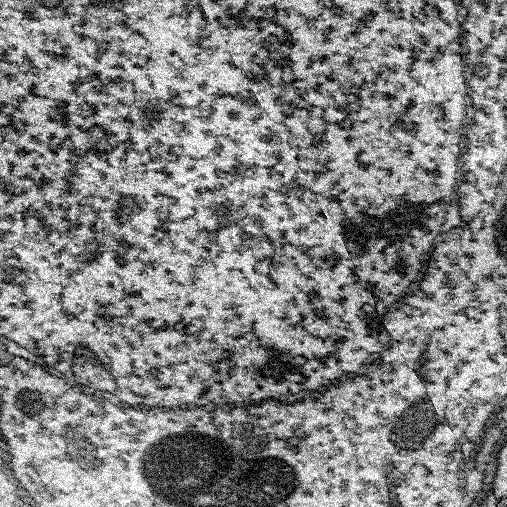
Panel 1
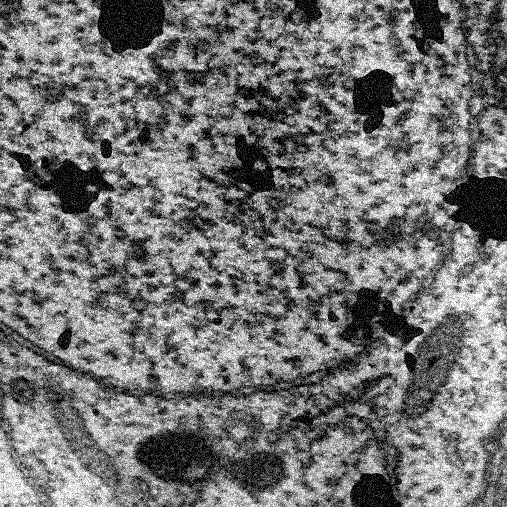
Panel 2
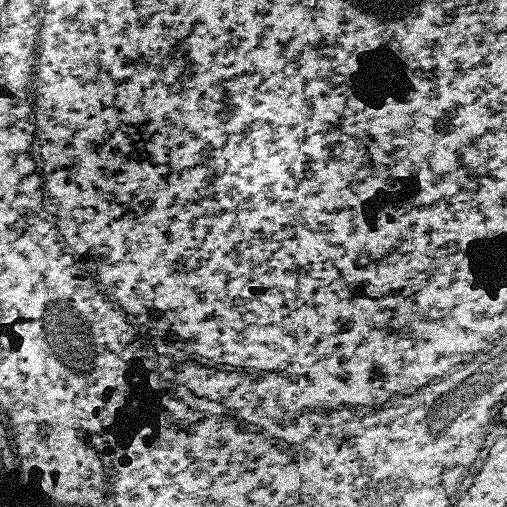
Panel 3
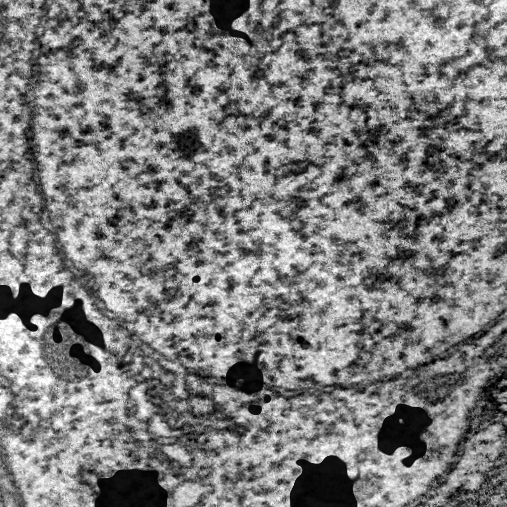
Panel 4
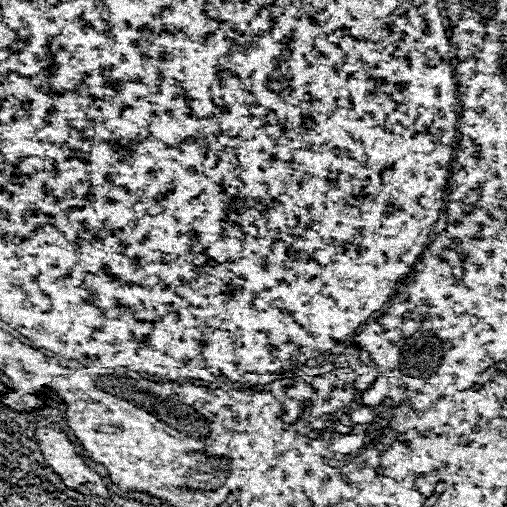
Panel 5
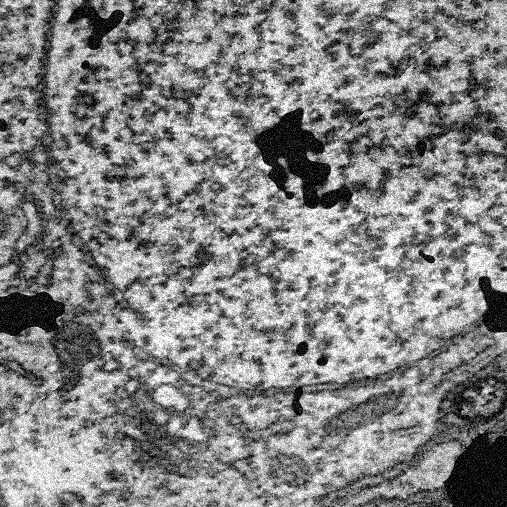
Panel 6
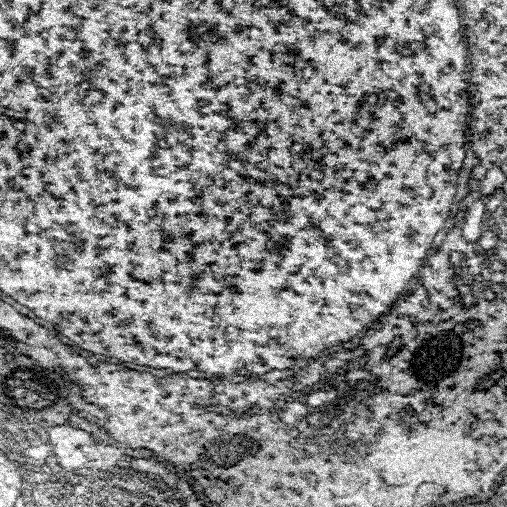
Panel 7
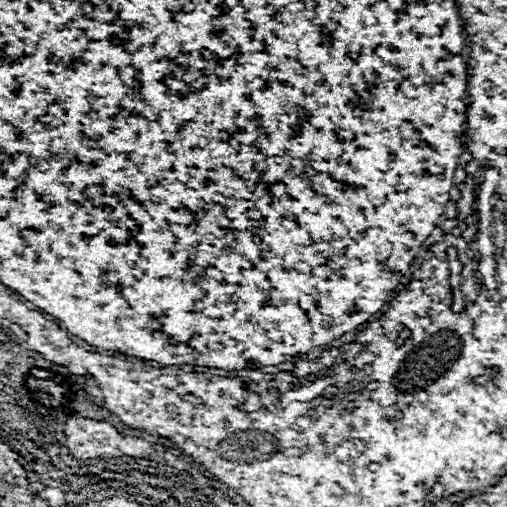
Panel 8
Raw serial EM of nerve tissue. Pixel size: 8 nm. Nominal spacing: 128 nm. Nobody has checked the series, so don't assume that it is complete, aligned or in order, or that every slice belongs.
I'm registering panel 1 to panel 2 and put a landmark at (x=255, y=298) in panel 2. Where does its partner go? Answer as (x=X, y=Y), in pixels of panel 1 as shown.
(x=262, y=309)

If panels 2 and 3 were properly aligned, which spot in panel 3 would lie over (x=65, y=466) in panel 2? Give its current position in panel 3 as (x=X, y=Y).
(x=440, y=483)

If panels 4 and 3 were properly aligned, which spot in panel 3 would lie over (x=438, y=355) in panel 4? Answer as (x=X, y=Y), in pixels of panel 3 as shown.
(x=437, y=372)

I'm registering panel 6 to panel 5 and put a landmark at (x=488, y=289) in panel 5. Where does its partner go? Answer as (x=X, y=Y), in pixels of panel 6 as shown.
(x=10, y=279)

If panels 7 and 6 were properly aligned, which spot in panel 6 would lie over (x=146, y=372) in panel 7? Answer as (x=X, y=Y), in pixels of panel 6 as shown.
(x=349, y=381)

